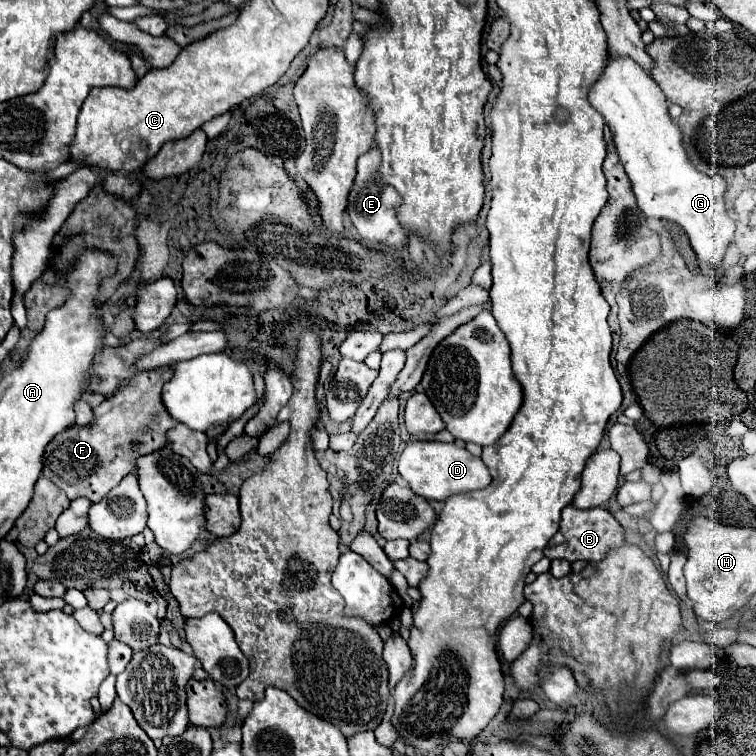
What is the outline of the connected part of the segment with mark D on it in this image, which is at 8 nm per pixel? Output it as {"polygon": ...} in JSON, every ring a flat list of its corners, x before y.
{"polygon":[[440,441,408,443,400,455,398,473,404,477,404,481,408,481,410,489,416,495,424,499,436,499,436,501,446,501,450,495,456,495,456,493,484,489,492,481,480,457,474,457,466,447,458,447,456,443,440,443]]}

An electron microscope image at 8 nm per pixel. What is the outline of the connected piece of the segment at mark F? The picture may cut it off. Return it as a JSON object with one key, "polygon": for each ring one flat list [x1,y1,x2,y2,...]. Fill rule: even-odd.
{"polygon":[[170,367,138,373,138,381,134,381,134,385,118,389,118,393,106,397,92,409,94,417,86,427,72,425,56,435,44,449,42,475,58,485,70,501,86,497,92,503,98,503,110,489,134,471,138,457,164,447,166,431,176,425,160,399,160,391,170,377]]}

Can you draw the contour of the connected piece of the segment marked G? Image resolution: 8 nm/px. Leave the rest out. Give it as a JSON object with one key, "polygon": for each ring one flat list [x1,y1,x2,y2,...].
{"polygon":[[608,55,606,67,590,87,588,101,612,129,614,143,632,183,638,209,644,217,668,219,680,225,698,259,714,267,714,281,722,283,722,257,730,245,736,225,726,213,726,181,700,173,682,147,678,125,668,115,668,101,656,81,630,57]]}

